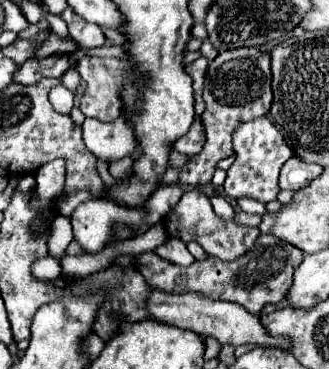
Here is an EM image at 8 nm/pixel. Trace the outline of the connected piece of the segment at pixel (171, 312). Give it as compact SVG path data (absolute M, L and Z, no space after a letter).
M152 290L148 298L148 310L158 322L180 326L184 330L192 330L200 336L212 336L220 344L232 344L232 346L244 346L244 344L256 344L256 346L268 346L268 348L282 348L290 350L292 340L288 336L270 336L268 330L260 324L260 316L250 314L246 308L240 308L232 302L222 300L210 300L200 294L188 292L188 294L166 294L160 290Z

